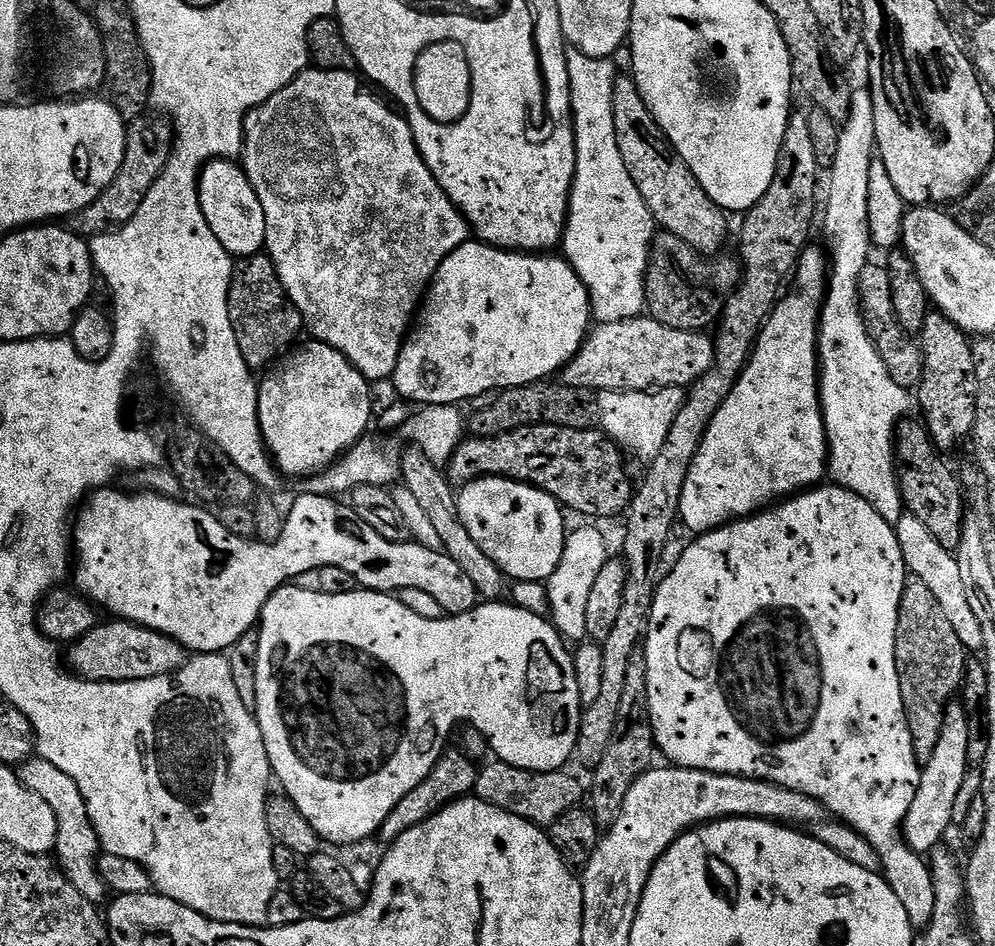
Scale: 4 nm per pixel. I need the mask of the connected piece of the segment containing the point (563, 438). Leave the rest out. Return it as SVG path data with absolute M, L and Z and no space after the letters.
M525 424L522 428L516 428L512 432L503 432L497 436L474 436L469 435L464 438L449 458L446 465L446 475L449 484L453 486L463 486L469 484L472 480L480 480L483 476L505 476L507 480L521 480L523 484L532 484L535 488L542 488L549 492L556 501L559 502L569 513L577 512L580 516L616 516L627 513L628 506L632 502L634 491L633 481L628 481L628 472L624 469L624 464L620 461L622 449L614 443L609 437L605 436L603 431L589 430L586 428L567 428L566 426L554 426L553 424Z

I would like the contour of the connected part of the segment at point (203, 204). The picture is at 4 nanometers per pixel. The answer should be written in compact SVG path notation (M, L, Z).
M211 160L200 172L200 209L214 230L214 238L234 258L255 256L266 242L266 214L262 214L262 202L250 186L250 178L239 163L230 160Z

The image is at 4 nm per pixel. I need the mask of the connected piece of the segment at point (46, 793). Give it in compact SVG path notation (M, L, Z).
M39 758L25 760L19 765L18 775L30 791L38 794L38 798L42 798L50 806L50 810L54 810L54 818L58 822L54 860L60 871L72 883L74 890L78 890L78 894L82 894L92 904L103 905L109 899L110 889L96 871L96 862L102 855L100 839L90 822L86 802L78 786L74 786L74 778L69 778L62 774L62 770L58 770L58 766Z

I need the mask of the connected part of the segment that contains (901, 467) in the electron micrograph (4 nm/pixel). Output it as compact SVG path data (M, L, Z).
M905 418L897 424L894 459L905 509L922 522L926 522L926 530L930 530L930 534L934 534L934 538L942 542L945 550L955 553L966 523L964 500L960 497L960 488L956 485L951 470L940 461L941 453L928 437L928 429L919 419Z

